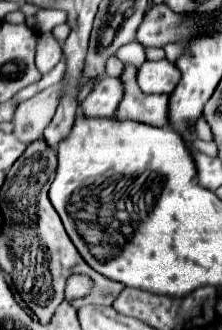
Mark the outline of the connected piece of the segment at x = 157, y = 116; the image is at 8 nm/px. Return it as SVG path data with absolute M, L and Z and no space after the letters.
M126 67L122 73L122 81L126 87L124 99L116 111L118 119L130 119L148 123L154 127L168 125L168 95L146 95L140 91L136 82L137 68Z

